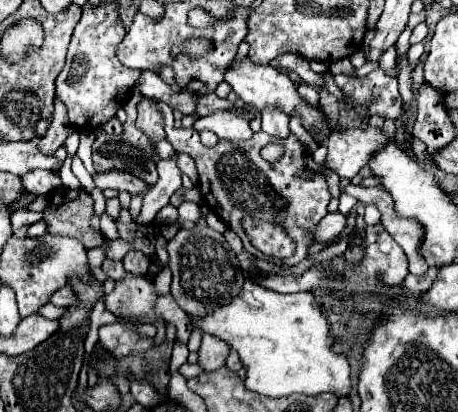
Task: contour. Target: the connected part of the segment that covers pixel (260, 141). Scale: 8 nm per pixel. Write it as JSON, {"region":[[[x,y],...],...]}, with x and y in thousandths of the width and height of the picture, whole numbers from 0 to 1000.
{"region":[[[343,248],[343,262],[356,282],[356,311],[365,320],[365,340],[373,345],[373,354],[386,369],[408,369],[426,388],[430,417],[434,417],[430,456],[434,456],[443,485],[496,544],[500,558],[509,558],[513,568],[526,568],[526,587],[531,587],[535,607],[557,607],[557,602],[544,592],[544,583],[531,563],[526,529],[557,524],[557,529],[574,529],[574,534],[622,539],[631,573],[648,592],[644,631],[670,626],[670,607],[683,592],[679,568],[692,553],[692,539],[714,519],[714,495],[718,495],[723,476],[714,461],[710,427],[688,422],[675,437],[644,432],[644,422],[653,422],[657,413],[679,417],[662,398],[666,369],[662,369],[662,354],[653,350],[653,340],[635,325],[631,335],[622,335],[614,345],[622,354],[618,379],[605,393],[579,393],[566,369],[579,350],[587,350],[600,335],[587,335],[583,325],[566,320],[548,340],[535,340],[535,345],[478,340],[474,354],[452,359],[439,350],[439,340],[404,340],[404,311],[378,306],[373,262],[360,248]]]}

